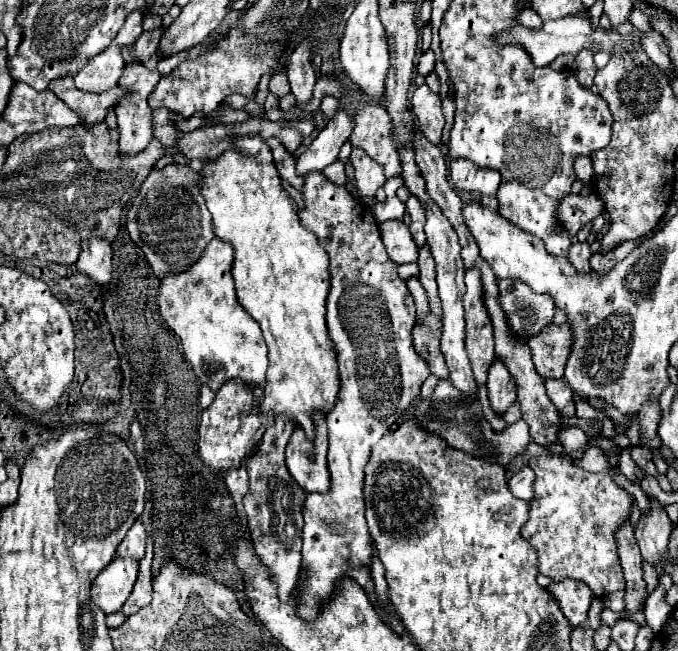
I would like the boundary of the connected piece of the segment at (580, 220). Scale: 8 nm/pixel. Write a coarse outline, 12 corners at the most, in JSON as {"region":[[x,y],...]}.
{"region":[[570,194],[560,200],[556,220],[568,234],[604,210],[598,194]]}

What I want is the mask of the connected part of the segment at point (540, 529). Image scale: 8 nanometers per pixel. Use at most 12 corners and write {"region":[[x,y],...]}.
{"region":[[568,454],[532,458],[520,534],[538,572],[624,590],[634,496]]}

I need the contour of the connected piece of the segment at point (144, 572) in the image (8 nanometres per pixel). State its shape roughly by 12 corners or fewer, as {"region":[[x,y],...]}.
{"region":[[152,536],[140,560],[140,574],[120,610],[138,612],[152,600]]}

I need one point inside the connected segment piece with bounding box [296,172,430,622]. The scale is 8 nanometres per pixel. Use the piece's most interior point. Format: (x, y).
(370, 316)

